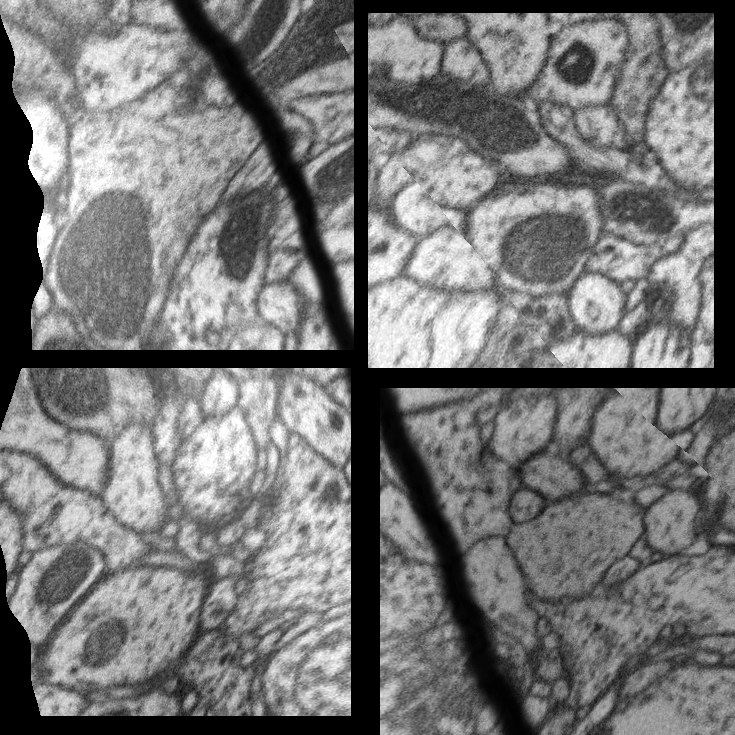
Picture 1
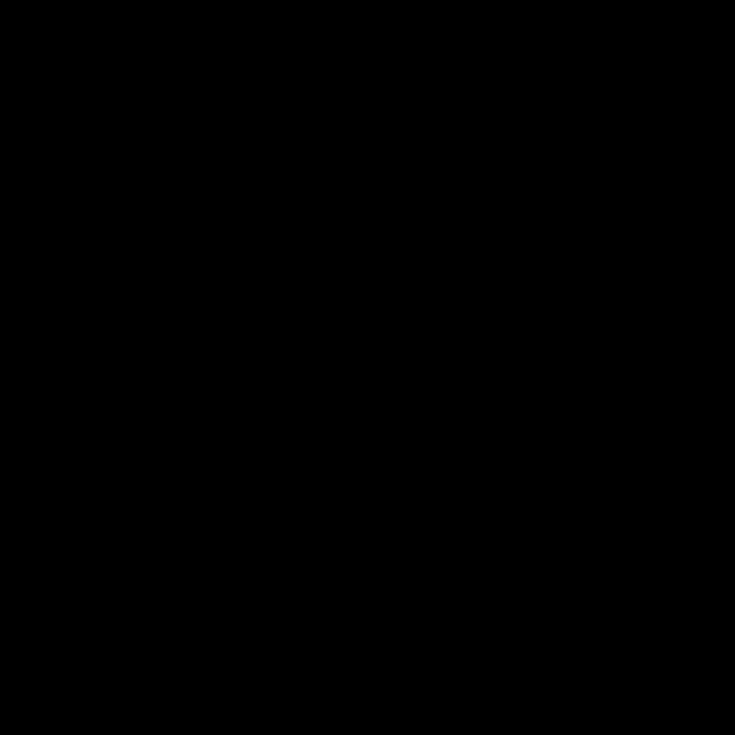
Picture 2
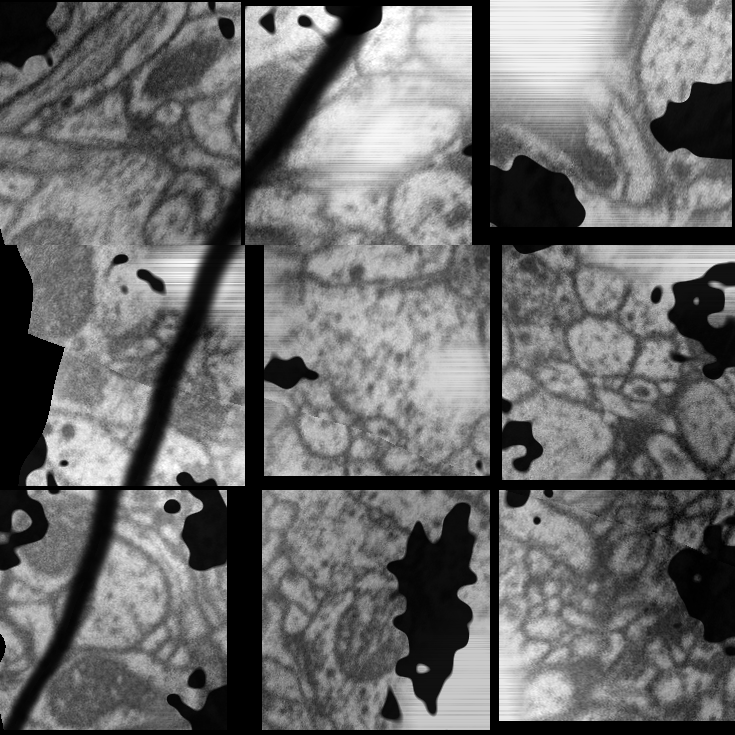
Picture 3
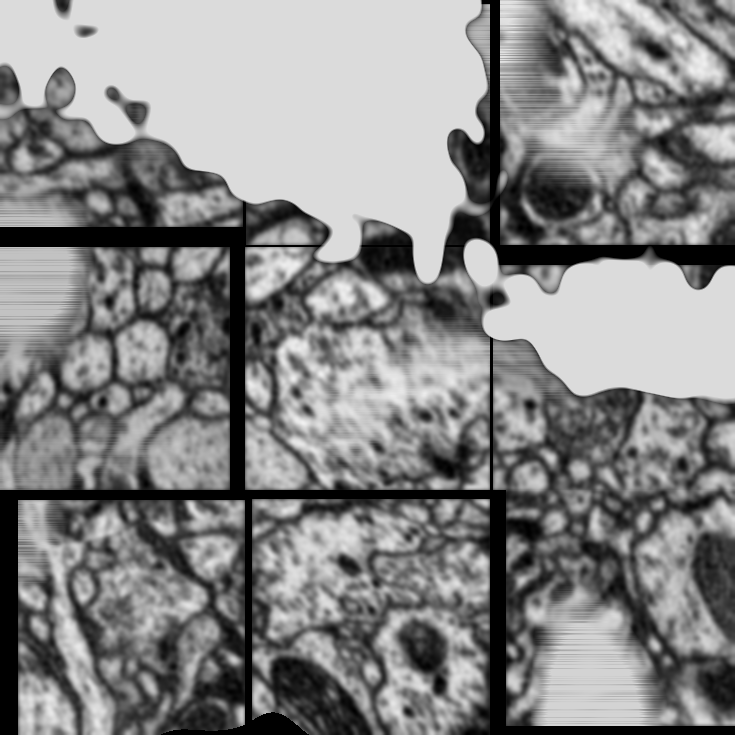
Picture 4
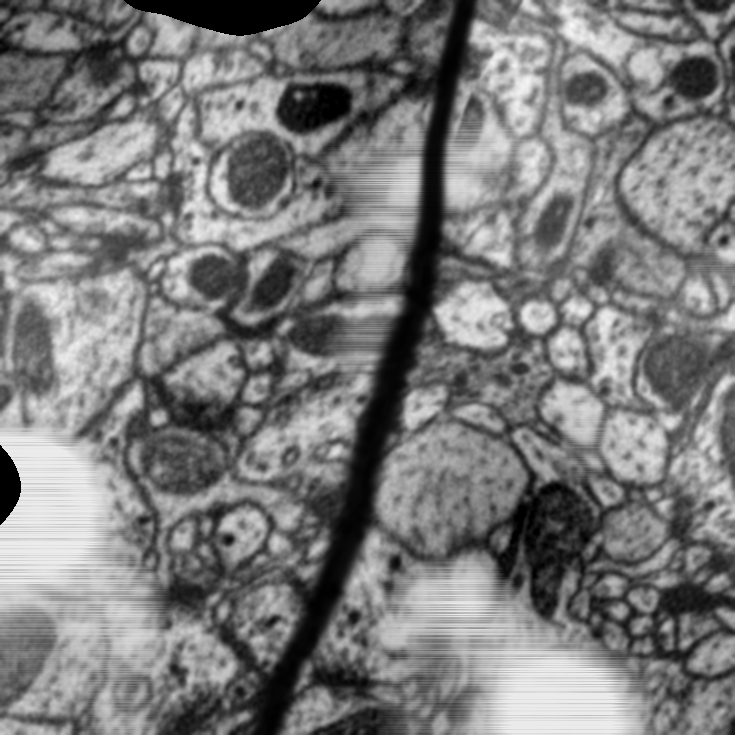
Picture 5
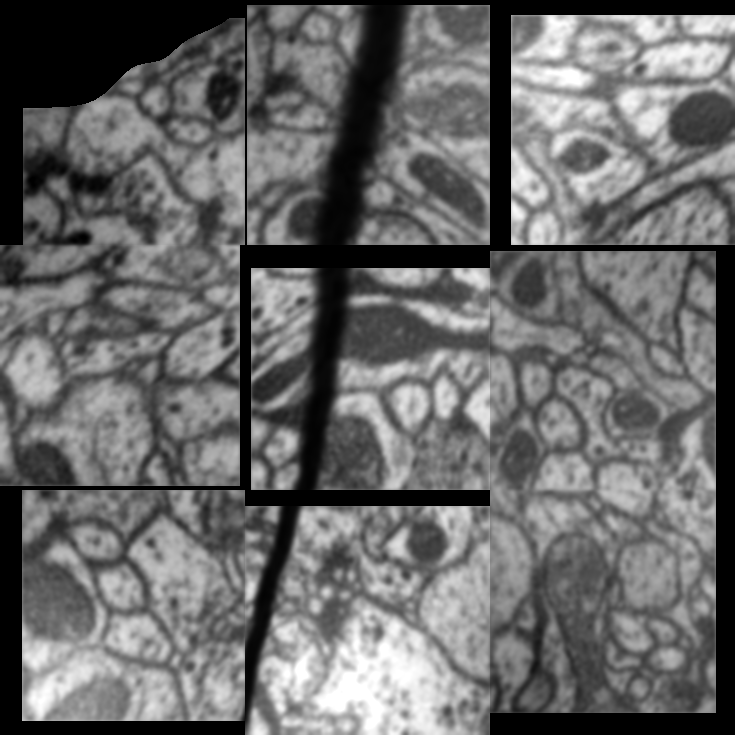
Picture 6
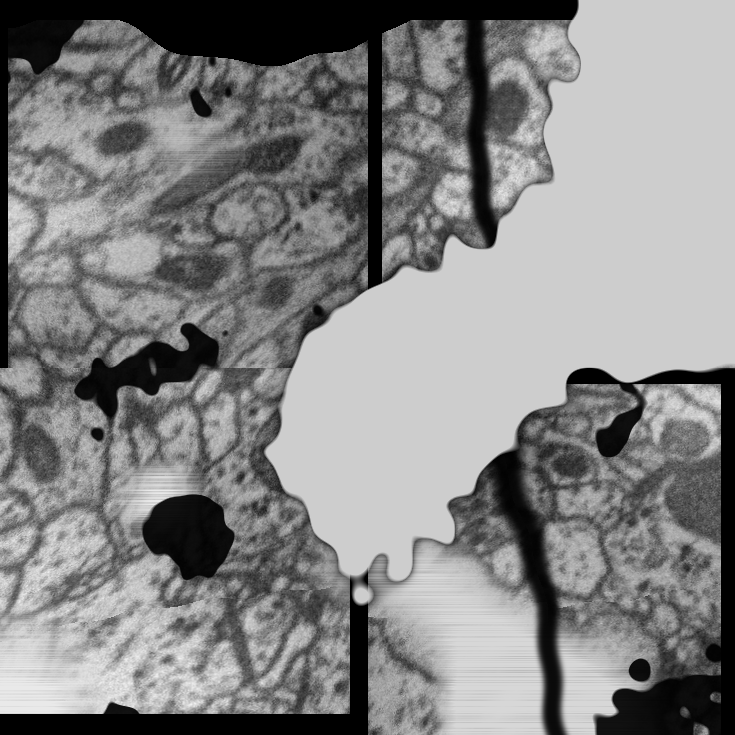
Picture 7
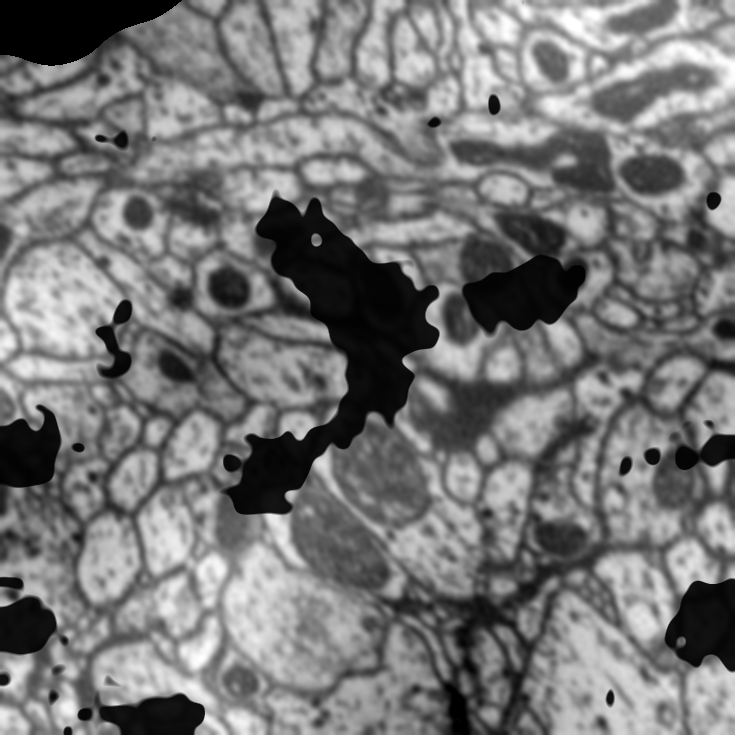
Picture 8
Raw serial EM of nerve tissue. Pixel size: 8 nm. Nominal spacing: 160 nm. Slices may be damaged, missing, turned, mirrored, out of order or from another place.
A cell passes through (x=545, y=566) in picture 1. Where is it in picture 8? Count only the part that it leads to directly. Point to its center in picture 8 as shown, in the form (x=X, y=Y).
(x=301, y=635)

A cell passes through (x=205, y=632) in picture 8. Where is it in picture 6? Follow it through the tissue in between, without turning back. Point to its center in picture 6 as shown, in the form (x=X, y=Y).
(x=629, y=629)

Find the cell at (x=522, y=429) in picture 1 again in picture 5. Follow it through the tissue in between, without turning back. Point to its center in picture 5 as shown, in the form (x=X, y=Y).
(x=429, y=398)

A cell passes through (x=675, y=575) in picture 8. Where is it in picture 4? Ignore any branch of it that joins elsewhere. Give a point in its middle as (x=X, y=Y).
(x=726, y=443)

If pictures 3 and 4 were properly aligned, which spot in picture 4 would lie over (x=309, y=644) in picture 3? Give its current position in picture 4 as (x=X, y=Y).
(x=516, y=642)

